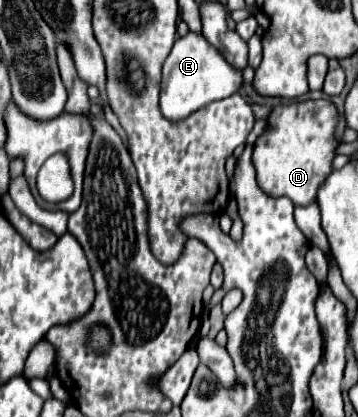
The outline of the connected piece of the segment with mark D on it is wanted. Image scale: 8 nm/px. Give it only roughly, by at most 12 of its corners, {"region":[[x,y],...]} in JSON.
{"region":[[279,104],[253,148],[259,186],[317,200],[339,146],[337,106]]}

